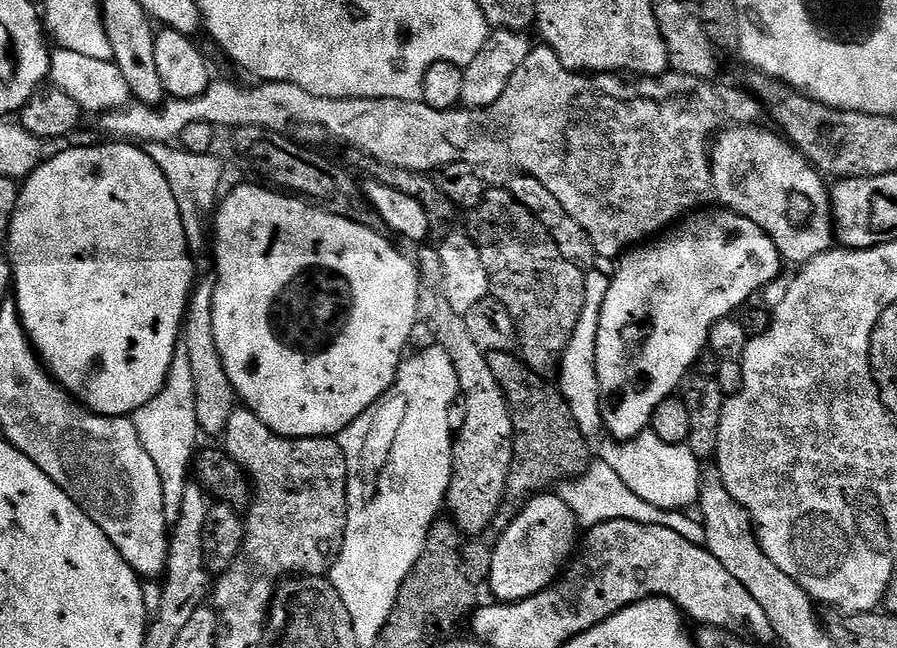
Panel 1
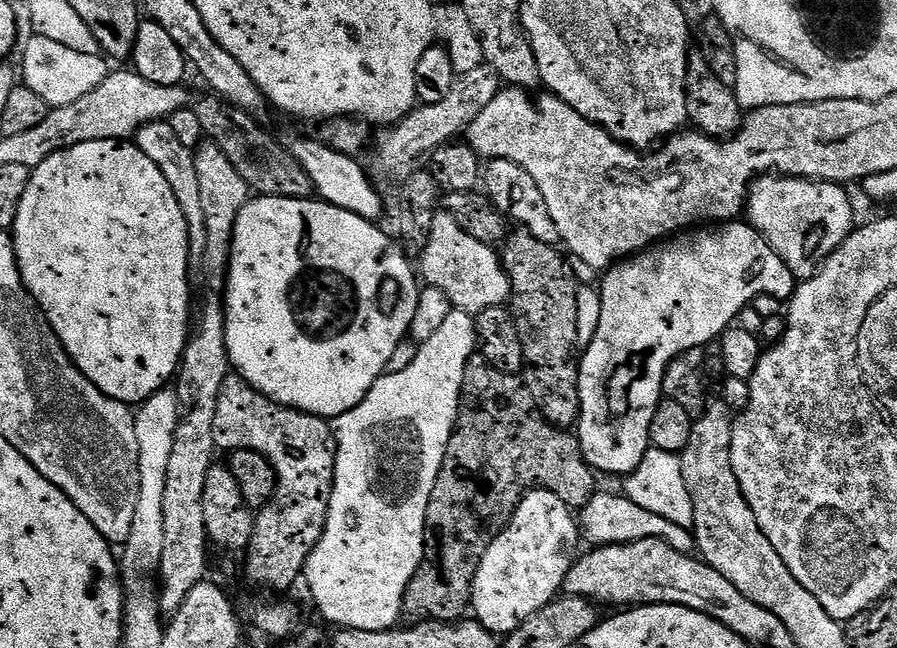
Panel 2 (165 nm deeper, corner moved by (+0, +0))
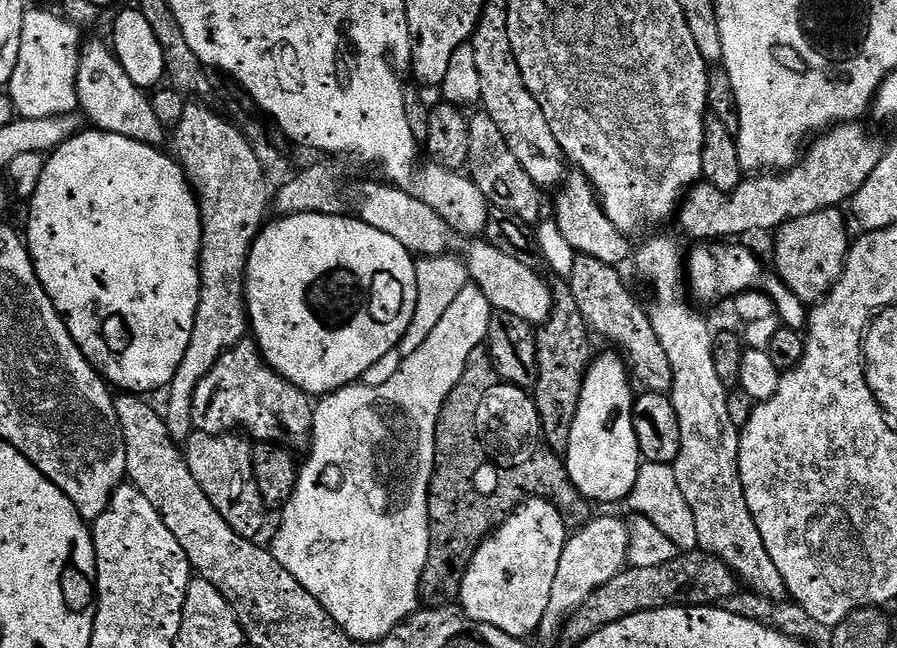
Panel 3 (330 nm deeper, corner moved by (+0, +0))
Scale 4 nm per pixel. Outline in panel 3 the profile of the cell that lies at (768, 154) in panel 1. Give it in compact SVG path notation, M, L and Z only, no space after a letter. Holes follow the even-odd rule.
M827 208L806 218L788 220L775 229L776 268L775 275L792 291L798 299L809 306L827 296L844 269L844 260L848 256L850 235L844 225L843 211L840 208Z

